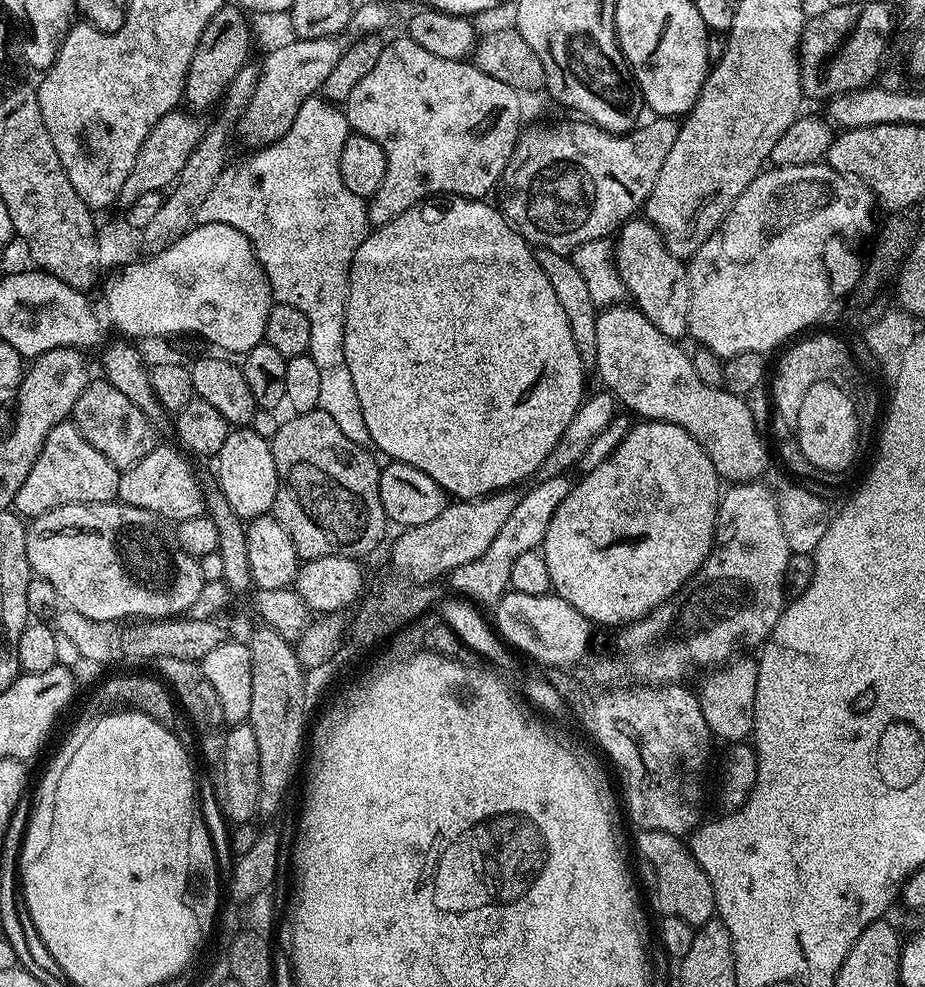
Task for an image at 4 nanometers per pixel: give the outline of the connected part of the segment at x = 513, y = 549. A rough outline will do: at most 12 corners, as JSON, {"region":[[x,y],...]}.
{"region":[[537,479],[490,546],[448,582],[477,606],[495,606],[510,569],[535,552],[573,481]]}

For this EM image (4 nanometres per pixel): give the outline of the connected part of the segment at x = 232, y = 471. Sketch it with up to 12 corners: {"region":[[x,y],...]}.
{"region":[[229,431],[218,491],[247,522],[272,512],[278,470],[269,440]]}

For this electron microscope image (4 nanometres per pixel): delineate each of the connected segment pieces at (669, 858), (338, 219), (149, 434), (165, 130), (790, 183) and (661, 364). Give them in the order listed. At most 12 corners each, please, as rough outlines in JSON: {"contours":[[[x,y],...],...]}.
{"contours":[[[649,828],[636,848],[656,879],[657,913],[699,926],[714,886],[681,837]],[[319,95],[225,167],[195,223],[234,226],[310,324],[319,411],[371,449],[344,349],[368,237]],[[89,382],[71,423],[121,470],[158,446],[122,390]],[[167,112],[150,130],[121,205],[179,178],[202,124]],[[772,166],[687,261],[687,335],[727,358],[817,323],[836,228],[872,193]],[[635,306],[597,315],[596,372],[629,413],[682,426],[717,476],[768,448],[743,396]]]}

